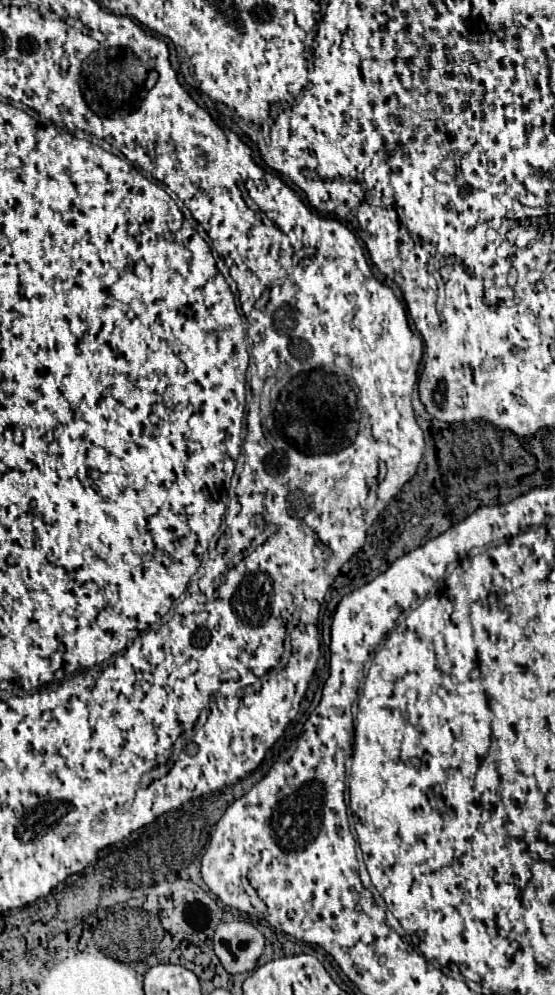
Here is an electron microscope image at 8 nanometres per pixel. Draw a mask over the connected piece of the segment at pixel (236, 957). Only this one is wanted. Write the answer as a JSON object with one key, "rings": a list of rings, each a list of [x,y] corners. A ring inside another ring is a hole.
{"rings":[[[225,922],[215,930],[213,946],[229,974],[243,974],[257,966],[265,948],[265,938],[249,922]]]}

